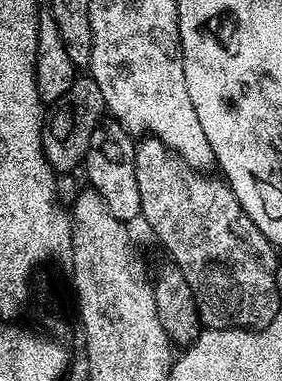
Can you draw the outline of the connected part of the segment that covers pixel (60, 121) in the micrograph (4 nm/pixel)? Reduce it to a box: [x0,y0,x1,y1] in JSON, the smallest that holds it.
[43,74,105,173]

